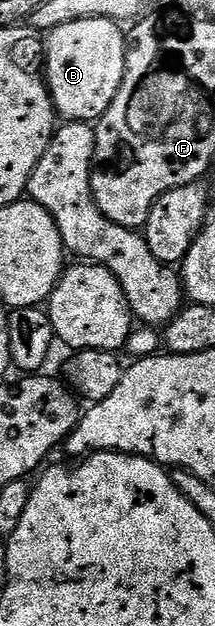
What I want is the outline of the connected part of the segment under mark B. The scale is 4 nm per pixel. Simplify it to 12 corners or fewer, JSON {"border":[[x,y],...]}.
{"border":[[112,19],[48,32],[44,74],[62,120],[96,121],[125,76]]}

